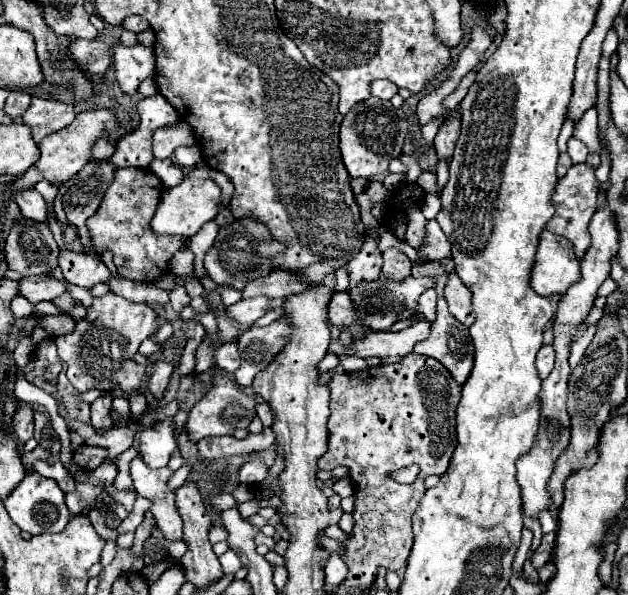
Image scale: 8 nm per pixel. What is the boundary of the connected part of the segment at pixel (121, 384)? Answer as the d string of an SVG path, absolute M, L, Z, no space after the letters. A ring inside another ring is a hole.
M113 292L101 298L93 298L93 308L85 320L75 320L75 330L67 336L55 338L57 352L63 362L67 362L67 378L79 390L87 392L97 388L101 392L133 392L141 388L147 378L147 368L133 362L133 354L139 344L157 332L161 318L149 304L129 302Z

